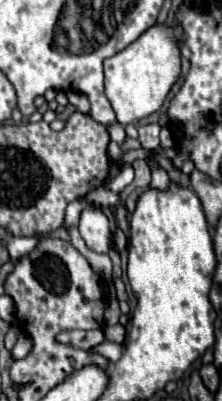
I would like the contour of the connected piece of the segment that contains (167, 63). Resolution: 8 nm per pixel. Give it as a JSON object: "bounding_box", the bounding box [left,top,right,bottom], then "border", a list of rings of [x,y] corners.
{"bounding_box":[104,26,182,126],"border":[[[152,26],[134,44],[104,60],[106,98],[112,104],[116,120],[122,126],[136,124],[162,106],[166,94],[180,76],[180,36],[182,34],[178,28]]]}

